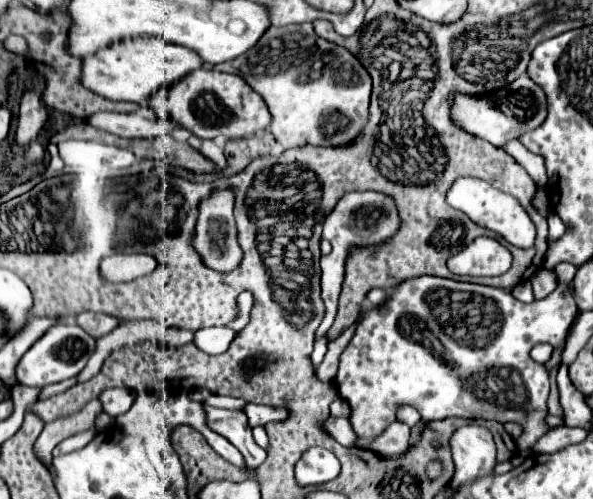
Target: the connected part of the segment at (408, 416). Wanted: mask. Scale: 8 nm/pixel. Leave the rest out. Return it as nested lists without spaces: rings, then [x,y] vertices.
[[[400,405],[396,417],[398,417],[398,421],[402,421],[402,423],[406,423],[410,427],[414,427],[420,421],[420,413],[414,407],[408,407],[408,405]]]

